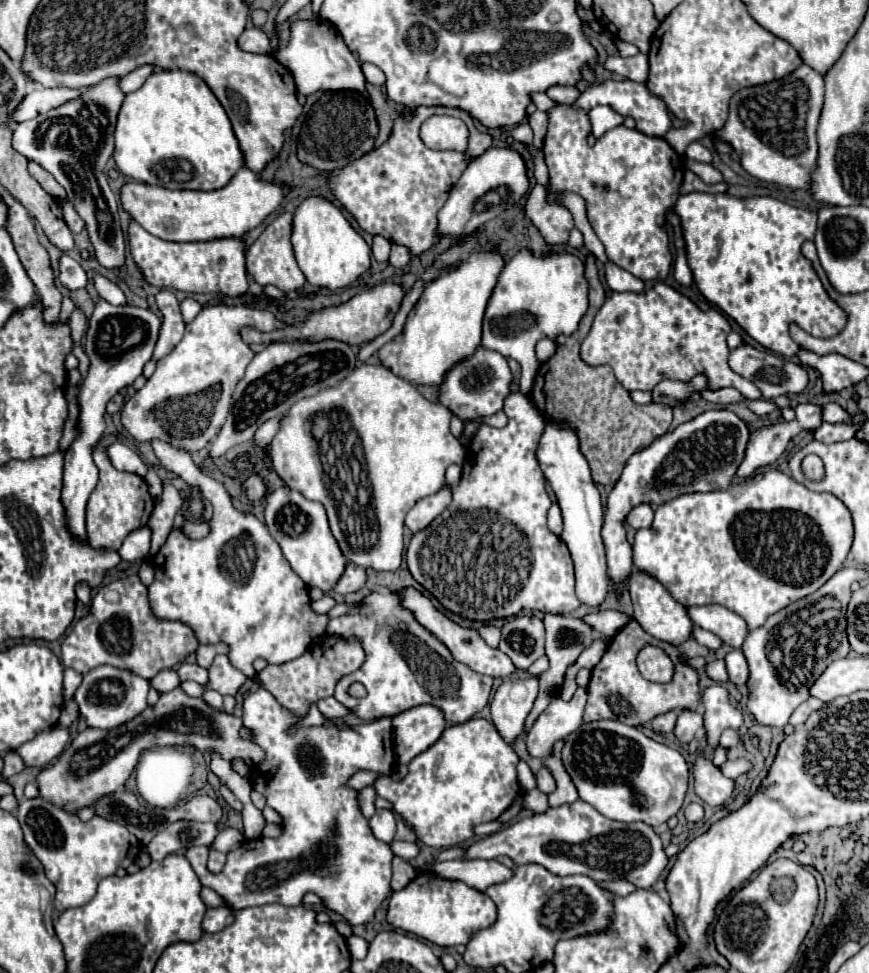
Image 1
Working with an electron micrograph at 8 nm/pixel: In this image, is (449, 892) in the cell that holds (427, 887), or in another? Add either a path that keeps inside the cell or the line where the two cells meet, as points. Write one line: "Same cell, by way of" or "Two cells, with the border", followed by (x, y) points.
Same cell, by way of (439, 883)

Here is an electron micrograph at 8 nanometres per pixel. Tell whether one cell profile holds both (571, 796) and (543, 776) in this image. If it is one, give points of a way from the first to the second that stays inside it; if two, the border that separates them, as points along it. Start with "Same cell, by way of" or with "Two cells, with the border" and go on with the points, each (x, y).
Two cells, with the border (543, 765), (550, 769), (556, 783), (556, 789), (548, 795)

